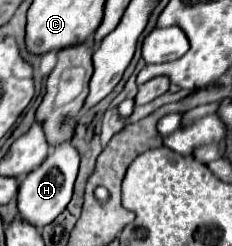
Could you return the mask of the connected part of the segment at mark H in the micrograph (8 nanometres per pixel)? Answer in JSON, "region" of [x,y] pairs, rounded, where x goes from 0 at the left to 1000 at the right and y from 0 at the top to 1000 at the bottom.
{"region":[[[306,577],[246,585],[211,610],[211,634],[185,650],[177,675],[159,675],[82,756],[82,870],[99,894],[185,927],[203,902],[228,902],[263,854],[280,854],[289,821],[306,813],[315,789],[315,740],[332,724],[332,683],[341,683],[341,618]]]}

